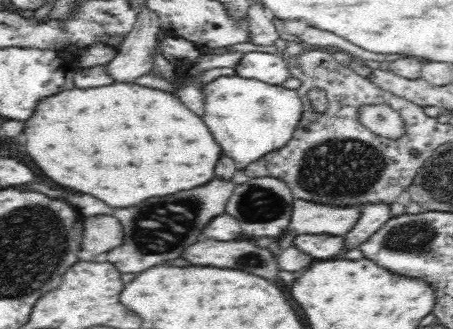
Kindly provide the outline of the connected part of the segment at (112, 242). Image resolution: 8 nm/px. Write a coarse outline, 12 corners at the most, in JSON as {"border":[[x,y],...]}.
{"border":[[112,216],[84,220],[82,248],[108,252],[124,240]]}

